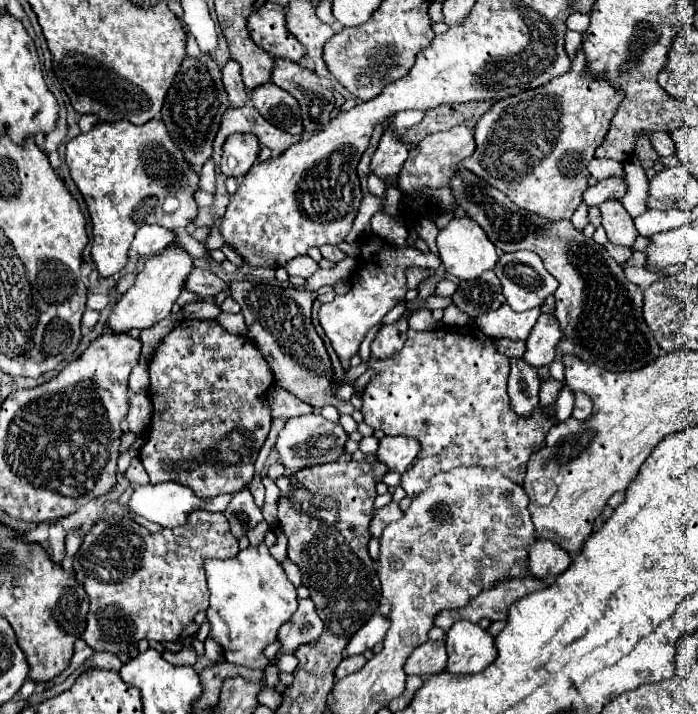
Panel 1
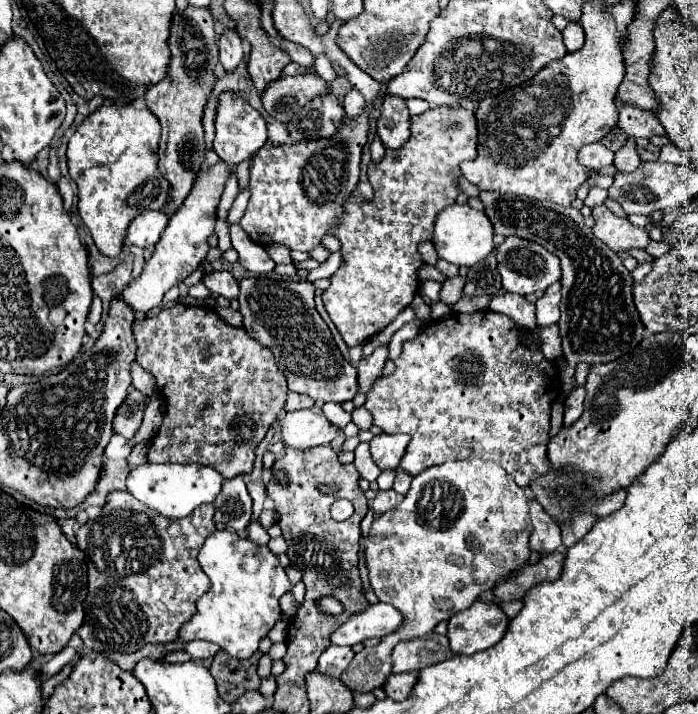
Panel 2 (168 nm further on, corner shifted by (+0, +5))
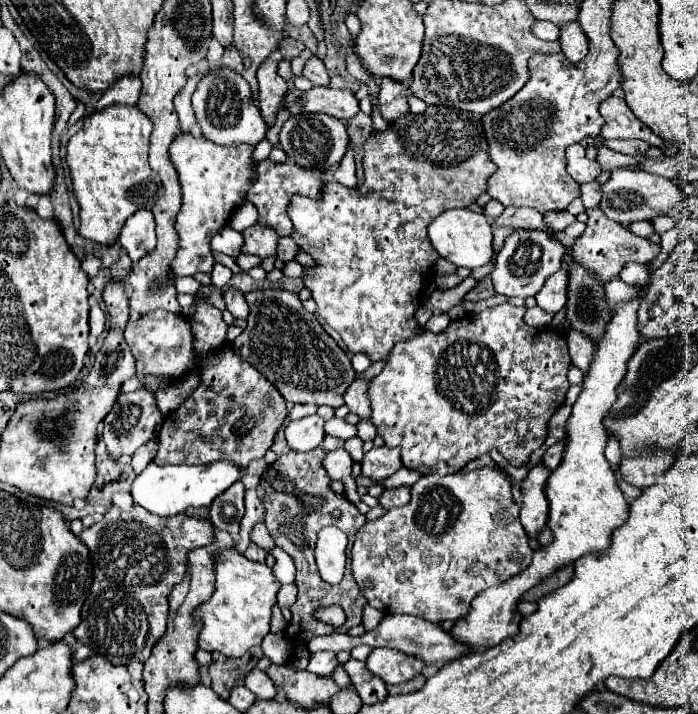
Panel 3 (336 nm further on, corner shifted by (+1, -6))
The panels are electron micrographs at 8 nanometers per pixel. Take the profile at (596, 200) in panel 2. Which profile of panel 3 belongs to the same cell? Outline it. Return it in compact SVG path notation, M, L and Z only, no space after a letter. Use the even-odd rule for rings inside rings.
M597 181L583 183L583 185L581 185L581 199L583 199L583 203L585 203L585 209L597 207L599 201L601 201L601 185L599 185Z

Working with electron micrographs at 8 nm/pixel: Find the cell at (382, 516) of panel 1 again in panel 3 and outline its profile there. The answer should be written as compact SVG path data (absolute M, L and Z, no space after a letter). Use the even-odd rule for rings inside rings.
M407 485L395 487L395 489L385 489L385 493L379 497L379 503L385 509L393 509L393 507L407 505L409 503L409 493L411 493L411 487L407 487Z

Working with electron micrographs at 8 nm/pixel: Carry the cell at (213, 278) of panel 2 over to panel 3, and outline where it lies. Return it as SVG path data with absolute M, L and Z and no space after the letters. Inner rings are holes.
M227 289L223 297L225 297L225 303L227 303L227 311L235 319L247 319L249 317L249 305L247 305L247 299L245 299L243 291Z

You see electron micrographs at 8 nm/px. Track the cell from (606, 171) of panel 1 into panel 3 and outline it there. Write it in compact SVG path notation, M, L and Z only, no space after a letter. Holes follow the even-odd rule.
M571 145L567 147L567 173L577 181L577 183L587 183L593 181L601 173L601 165L585 155L583 145Z

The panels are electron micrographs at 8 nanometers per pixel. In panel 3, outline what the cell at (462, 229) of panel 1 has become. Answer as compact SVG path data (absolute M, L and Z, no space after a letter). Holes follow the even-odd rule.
M469 209L443 211L429 225L429 239L431 239L433 247L437 249L437 253L443 259L455 263L457 267L477 269L477 267L489 263L489 259L493 255L493 247L491 247L493 233L491 233L491 225L487 223L487 217L481 215L481 213L473 213Z

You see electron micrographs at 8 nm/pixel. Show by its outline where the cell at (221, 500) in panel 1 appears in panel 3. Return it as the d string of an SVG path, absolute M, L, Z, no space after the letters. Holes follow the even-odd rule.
M213 461L207 465L155 465L151 463L137 479L133 481L131 495L137 505L147 511L171 517L183 513L187 507L207 507L211 501L229 489L243 475L243 467L233 461Z

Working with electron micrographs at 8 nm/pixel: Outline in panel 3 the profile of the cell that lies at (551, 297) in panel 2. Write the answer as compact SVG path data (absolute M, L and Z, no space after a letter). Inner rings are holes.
M561 267L555 275L547 277L543 289L535 295L537 305L543 307L545 311L559 313L567 303L567 285L569 285L569 271Z

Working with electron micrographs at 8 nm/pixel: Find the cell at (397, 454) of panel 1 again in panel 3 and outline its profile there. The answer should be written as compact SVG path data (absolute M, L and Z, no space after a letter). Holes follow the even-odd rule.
M373 447L369 453L363 455L361 461L363 475L373 481L383 481L401 467L401 451L389 447Z

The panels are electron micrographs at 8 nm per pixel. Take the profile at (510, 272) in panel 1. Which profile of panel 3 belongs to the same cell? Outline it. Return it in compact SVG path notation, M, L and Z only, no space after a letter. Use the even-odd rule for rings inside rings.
M513 231L505 239L505 245L499 251L495 269L491 273L495 291L505 297L533 297L543 287L547 275L559 271L565 251L567 247L553 235L547 235L547 231Z

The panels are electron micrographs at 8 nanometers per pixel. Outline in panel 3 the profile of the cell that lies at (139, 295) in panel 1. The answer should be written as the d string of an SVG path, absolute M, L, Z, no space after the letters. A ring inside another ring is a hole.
M181 131L169 145L169 159L177 169L183 199L175 225L179 233L179 251L171 263L173 277L195 275L199 271L211 273L215 259L209 241L229 223L233 211L237 211L237 207L241 207L245 201L243 195L247 195L257 171L257 163L253 161L253 147L247 143L223 147L211 143L199 133Z

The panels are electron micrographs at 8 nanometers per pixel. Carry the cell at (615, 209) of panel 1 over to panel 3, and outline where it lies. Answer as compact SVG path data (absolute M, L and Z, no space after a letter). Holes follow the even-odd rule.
M599 207L587 209L587 227L583 231L583 235L579 235L573 243L573 259L587 271L591 271L601 283L607 283L611 279L615 279L619 275L619 271L623 269L623 263L627 261L637 261L637 263L649 263L657 253L659 253L659 245L633 235L627 227L611 221L605 217L605 213Z

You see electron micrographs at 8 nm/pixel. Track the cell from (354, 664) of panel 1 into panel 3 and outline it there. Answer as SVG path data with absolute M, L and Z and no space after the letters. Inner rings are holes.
M317 651L317 653L311 653L307 671L315 673L315 675L329 677L337 665L339 665L339 661L337 661L335 653L331 653L331 651Z

